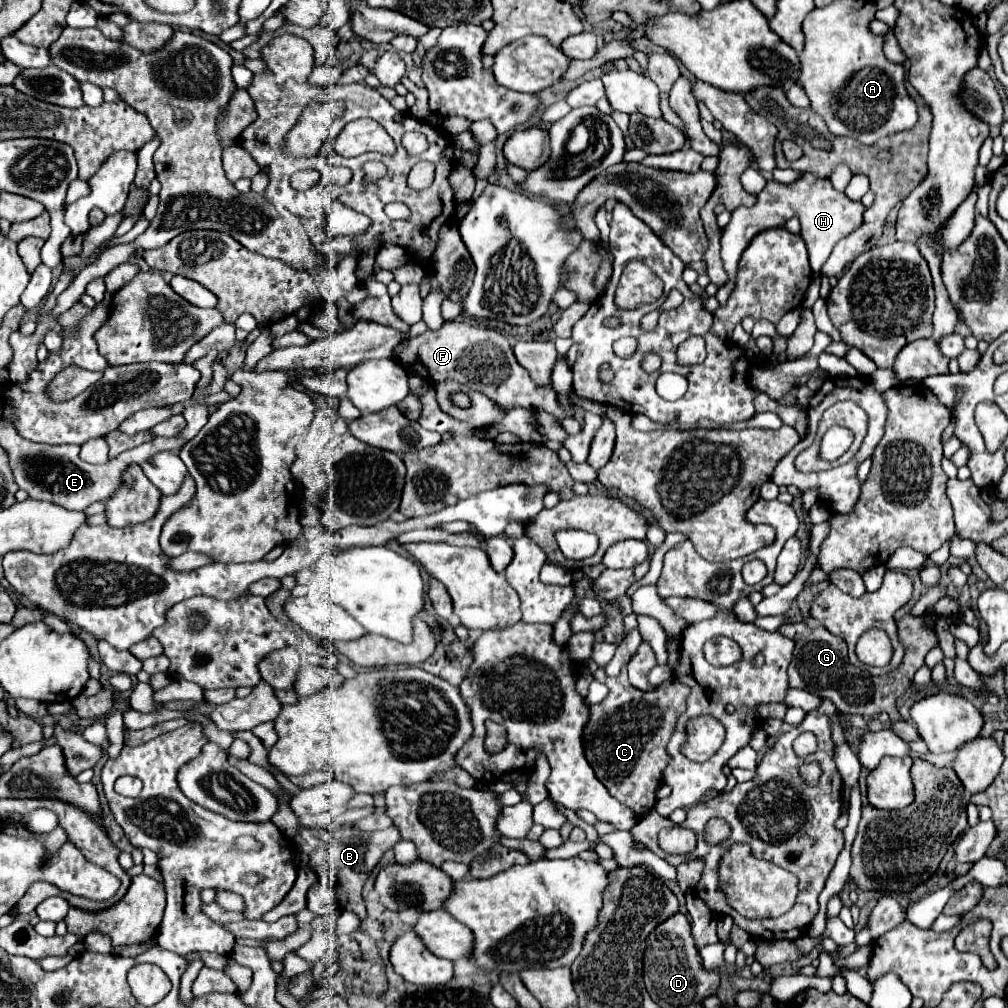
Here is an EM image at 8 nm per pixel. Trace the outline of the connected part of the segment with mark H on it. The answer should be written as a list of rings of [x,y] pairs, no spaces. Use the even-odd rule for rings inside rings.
[[[803,172],[801,178],[797,178],[791,184],[781,184],[777,180],[767,182],[767,186],[757,194],[757,202],[753,206],[739,206],[737,210],[733,210],[731,222],[723,228],[721,260],[725,264],[727,274],[729,274],[729,282],[717,290],[715,298],[719,300],[719,304],[723,304],[727,300],[727,296],[733,290],[737,262],[739,262],[743,250],[747,248],[747,244],[751,242],[751,238],[755,234],[759,234],[761,230],[767,230],[767,228],[773,228],[773,226],[783,226],[783,222],[787,218],[793,218],[793,216],[799,218],[801,236],[803,236],[803,240],[807,244],[807,250],[809,250],[811,270],[815,274],[819,274],[819,270],[827,262],[833,246],[841,238],[849,236],[851,232],[855,232],[863,224],[865,210],[867,208],[859,200],[849,200],[843,192],[837,192],[827,178],[819,178],[813,172]]]

